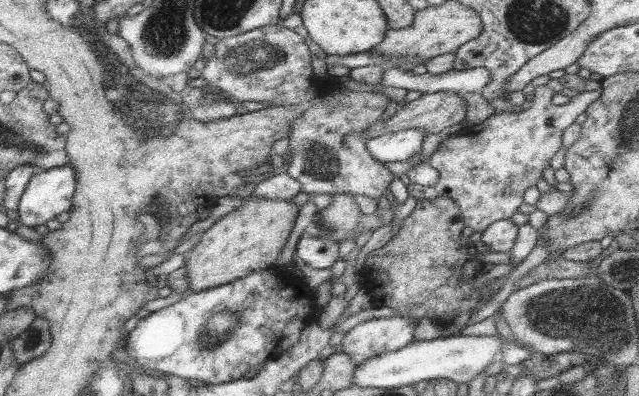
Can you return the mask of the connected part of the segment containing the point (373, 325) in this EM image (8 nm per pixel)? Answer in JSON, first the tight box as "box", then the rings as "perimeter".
{"box":[341,317,415,363],"perimeter":[[[404,317],[370,319],[356,325],[341,341],[343,352],[357,363],[402,349],[414,340],[415,327]]]}

